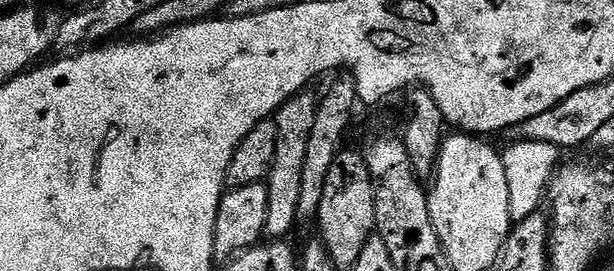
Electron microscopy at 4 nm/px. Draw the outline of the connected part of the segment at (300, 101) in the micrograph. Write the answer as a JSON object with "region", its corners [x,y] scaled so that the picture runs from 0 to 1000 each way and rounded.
{"region":[[[497,332],[487,354],[476,354],[451,406],[446,432],[453,465],[453,539],[446,554],[446,598],[435,657],[436,756],[433,760],[432,860],[443,878],[463,878],[480,827],[485,827],[485,727],[492,705],[492,609],[498,601],[498,524],[505,524],[505,480],[511,465],[511,421],[518,380],[516,358]]]}

